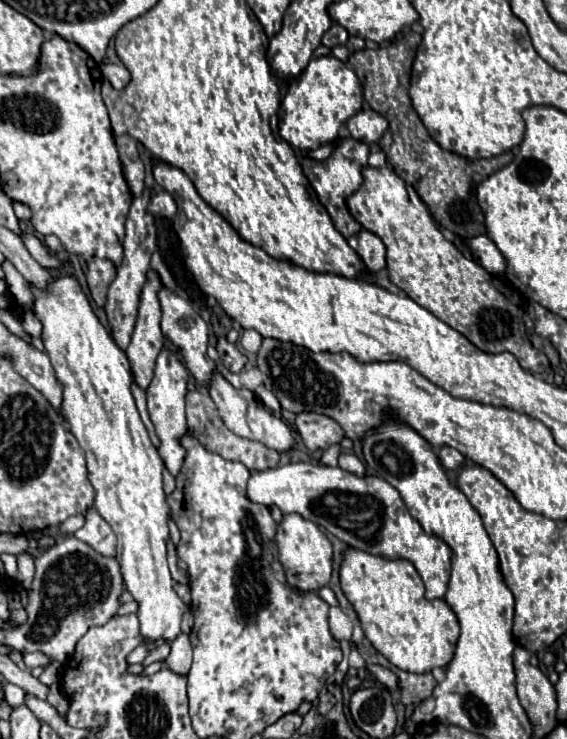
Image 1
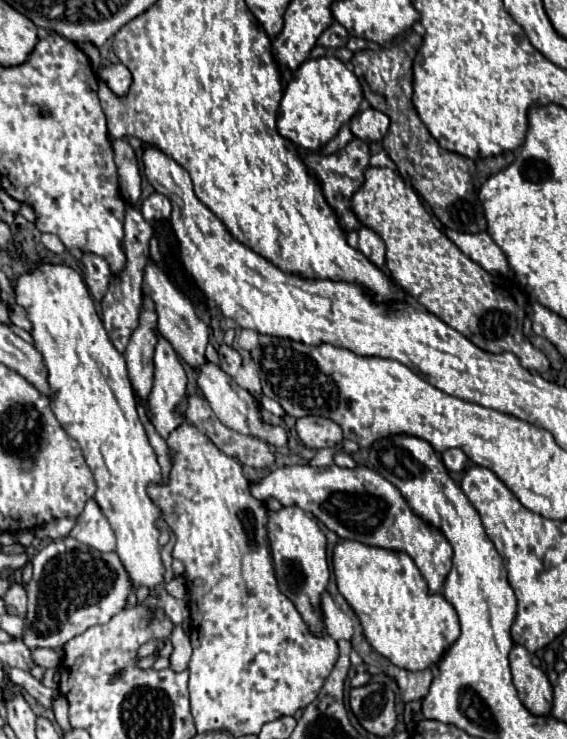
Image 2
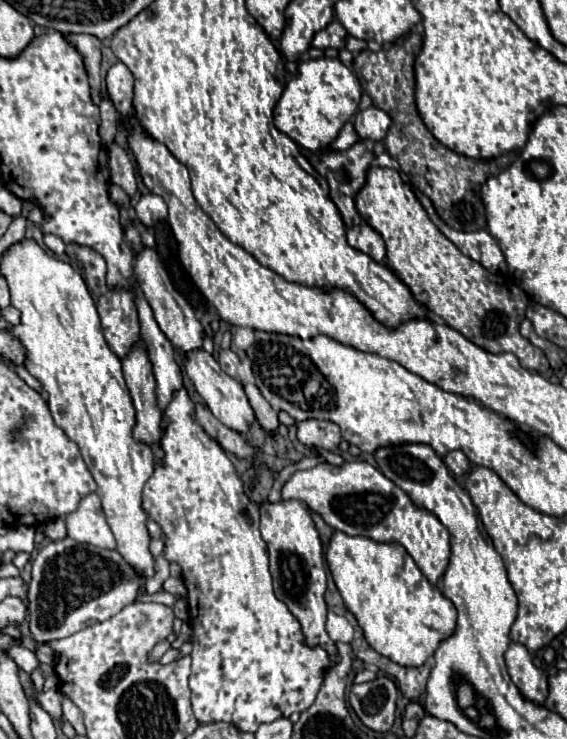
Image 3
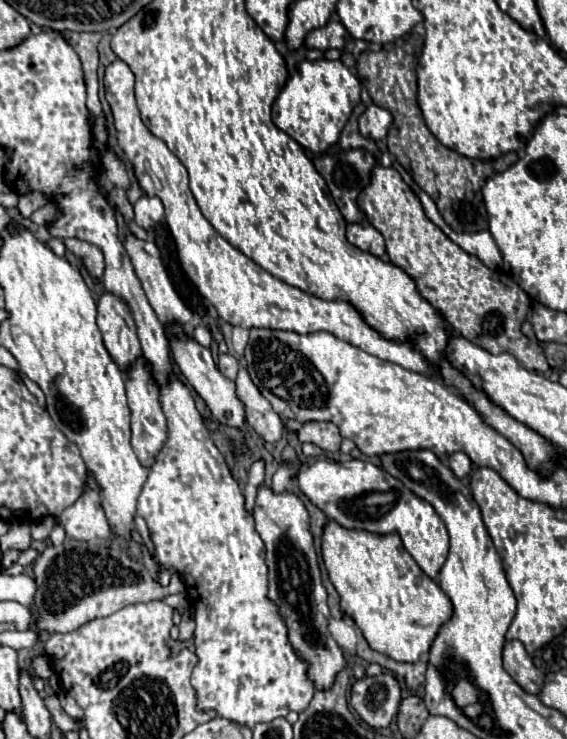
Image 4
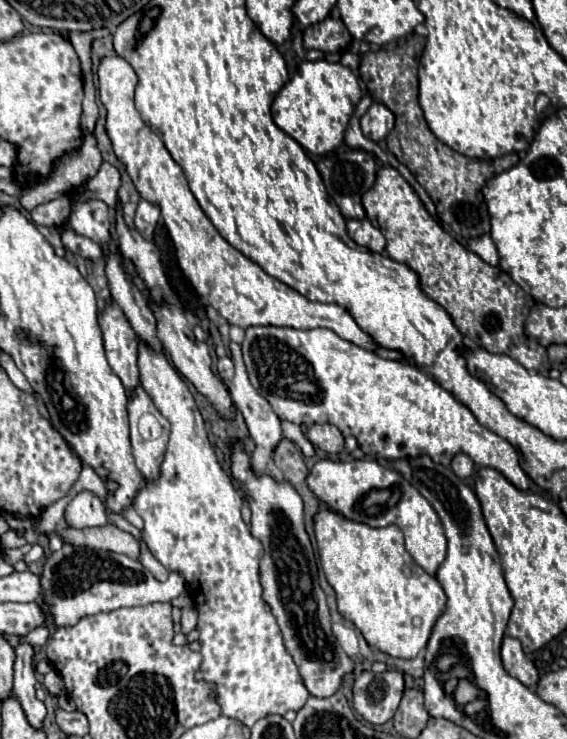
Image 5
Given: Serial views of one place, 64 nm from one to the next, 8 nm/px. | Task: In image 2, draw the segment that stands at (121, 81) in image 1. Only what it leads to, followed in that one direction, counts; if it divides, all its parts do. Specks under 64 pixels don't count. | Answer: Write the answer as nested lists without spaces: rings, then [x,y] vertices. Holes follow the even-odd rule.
[[[112,64],[108,68],[100,70],[100,78],[108,84],[108,88],[116,94],[116,96],[126,96],[132,84],[132,74],[124,64]]]

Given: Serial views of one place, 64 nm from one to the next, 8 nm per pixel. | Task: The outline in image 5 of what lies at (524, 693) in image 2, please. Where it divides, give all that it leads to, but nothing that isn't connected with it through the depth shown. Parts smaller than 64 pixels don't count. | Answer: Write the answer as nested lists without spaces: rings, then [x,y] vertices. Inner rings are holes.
[[[504,636],[502,640],[502,648],[500,648],[500,654],[502,654],[502,662],[504,662],[504,668],[510,676],[518,678],[522,684],[534,688],[536,682],[538,682],[538,670],[534,668],[532,659],[525,654],[520,646],[520,642],[512,636]]]

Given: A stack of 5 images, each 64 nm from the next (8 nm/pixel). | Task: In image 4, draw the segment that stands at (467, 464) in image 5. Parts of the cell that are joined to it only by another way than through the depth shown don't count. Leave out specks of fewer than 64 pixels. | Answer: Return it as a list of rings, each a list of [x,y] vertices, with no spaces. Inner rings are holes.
[[[464,452],[452,454],[450,460],[448,460],[448,466],[450,466],[450,470],[452,470],[458,478],[464,478],[464,476],[472,470],[472,462],[470,462],[470,458],[468,458]]]

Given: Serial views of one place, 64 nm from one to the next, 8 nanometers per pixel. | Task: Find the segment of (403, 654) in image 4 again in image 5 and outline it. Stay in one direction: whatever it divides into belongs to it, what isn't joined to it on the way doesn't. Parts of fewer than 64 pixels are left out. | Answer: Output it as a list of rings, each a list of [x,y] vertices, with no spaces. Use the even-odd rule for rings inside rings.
[[[320,504],[314,516],[314,534],[320,564],[336,592],[342,618],[352,622],[370,646],[394,658],[416,658],[428,642],[440,608],[444,608],[444,590],[406,552],[402,530],[394,524],[372,528]]]

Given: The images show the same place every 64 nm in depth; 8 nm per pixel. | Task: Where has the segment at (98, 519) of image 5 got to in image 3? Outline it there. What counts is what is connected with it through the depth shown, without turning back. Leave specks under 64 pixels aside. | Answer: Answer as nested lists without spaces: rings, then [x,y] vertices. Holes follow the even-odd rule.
[[[96,492],[84,496],[78,508],[66,514],[66,530],[68,536],[76,542],[92,544],[98,548],[116,548],[112,530],[106,524],[100,498]]]

